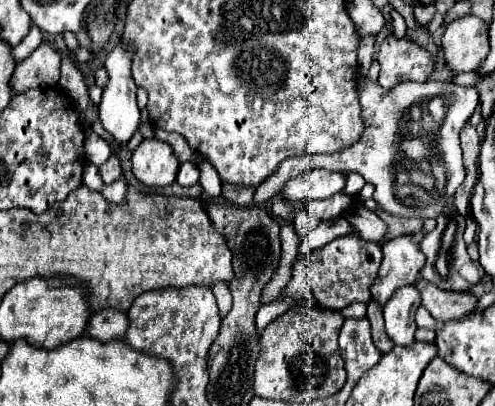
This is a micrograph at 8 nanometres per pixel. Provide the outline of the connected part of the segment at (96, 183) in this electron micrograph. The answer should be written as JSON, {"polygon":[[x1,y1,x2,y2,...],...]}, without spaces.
{"polygon":[[91,163,86,165,84,168,83,175,82,175,82,182,90,190,97,191,97,192,102,192,105,186,98,172,98,167]]}

